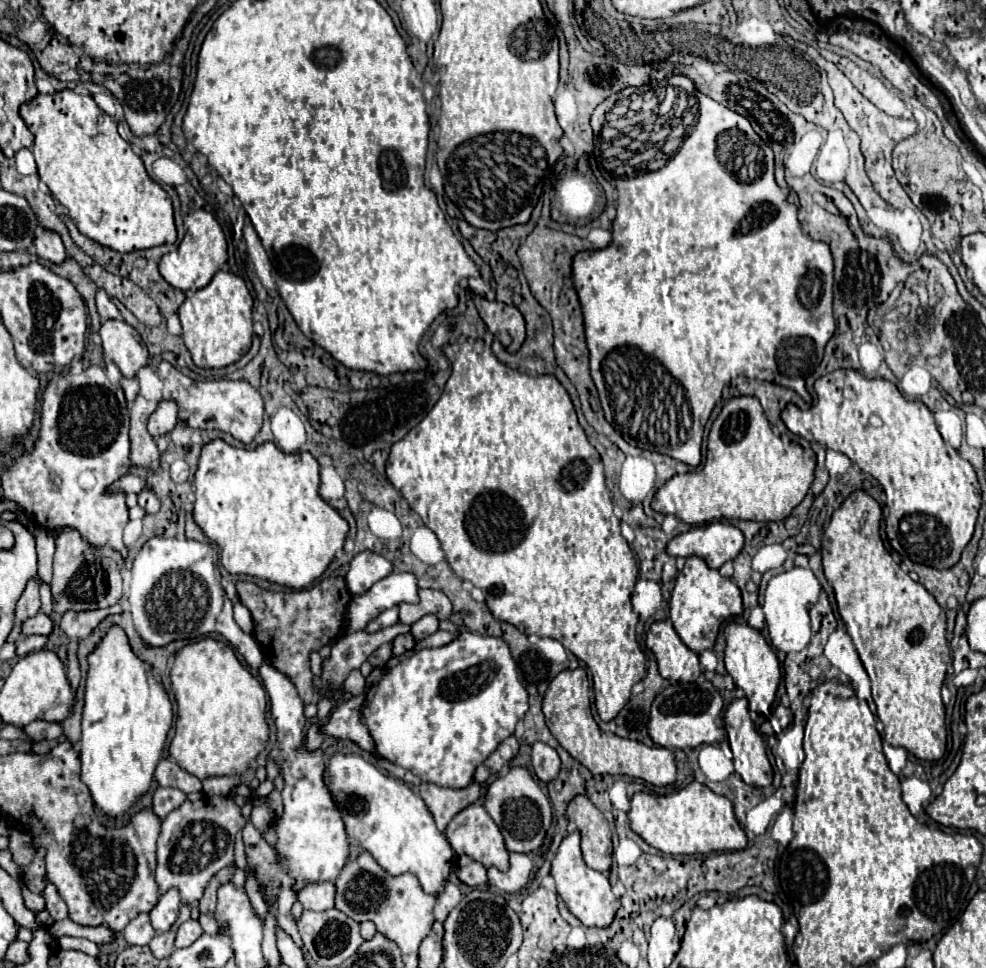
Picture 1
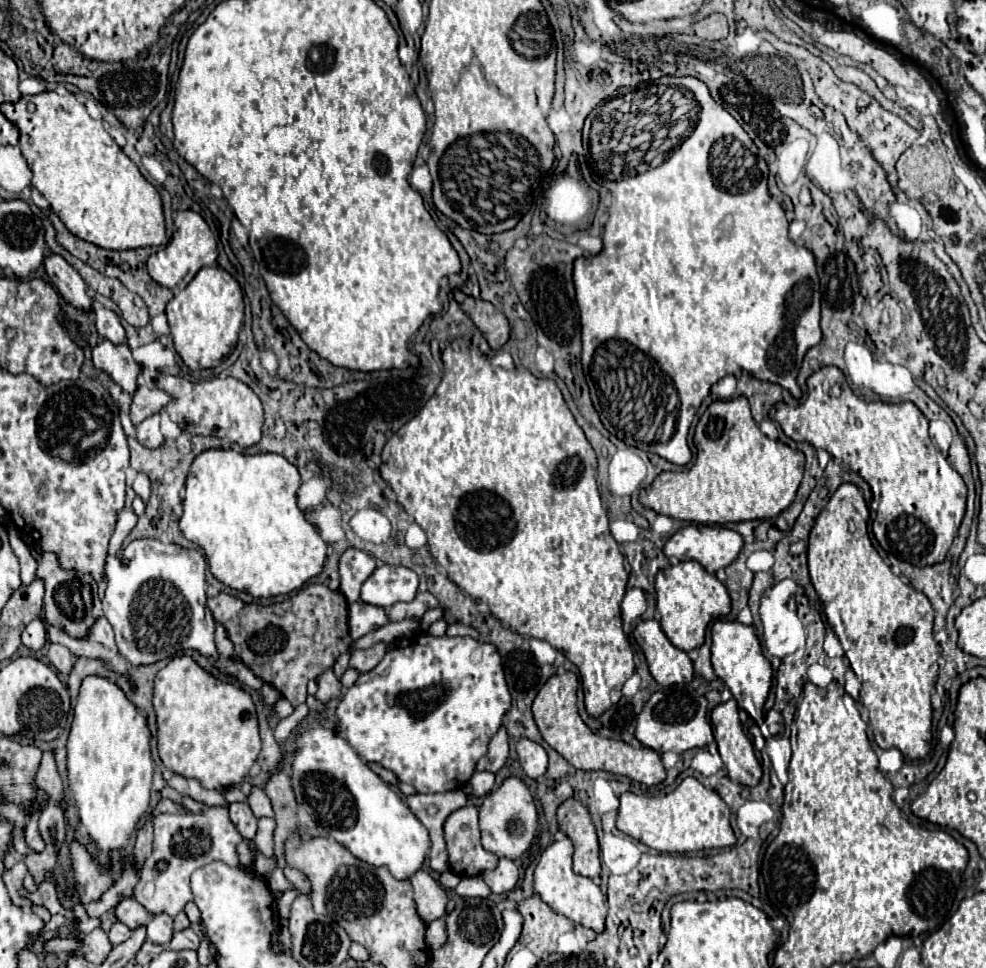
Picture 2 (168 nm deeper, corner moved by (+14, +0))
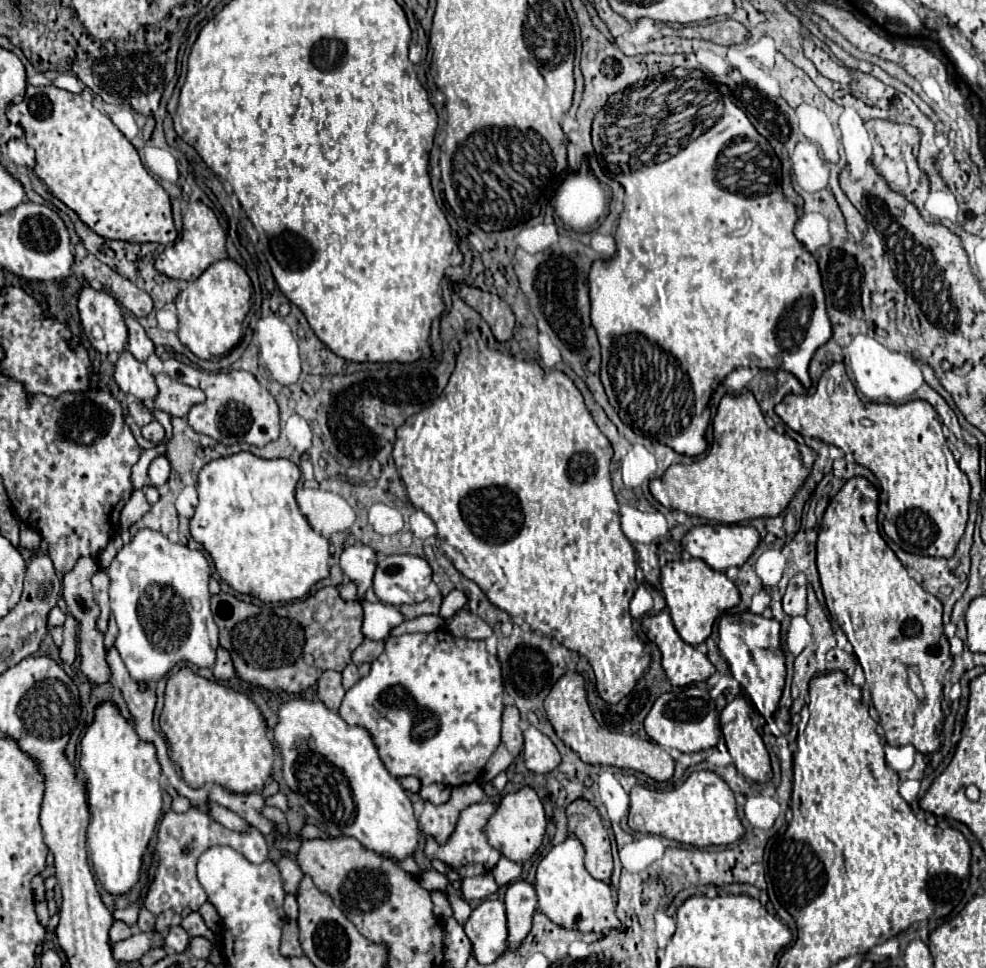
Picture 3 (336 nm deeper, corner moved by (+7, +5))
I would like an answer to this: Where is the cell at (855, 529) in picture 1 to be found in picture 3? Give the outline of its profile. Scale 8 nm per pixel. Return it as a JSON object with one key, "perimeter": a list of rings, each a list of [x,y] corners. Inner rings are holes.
{"perimeter":[[[853,477],[849,479],[841,491],[831,499],[827,511],[823,515],[821,521],[821,529],[819,529],[819,539],[816,542],[816,565],[819,567],[819,577],[821,577],[821,587],[825,597],[825,605],[831,613],[831,617],[841,625],[841,629],[845,631],[849,643],[855,649],[855,655],[859,659],[859,663],[863,665],[865,677],[867,677],[867,685],[871,689],[871,699],[873,699],[873,707],[877,709],[879,717],[881,717],[881,727],[885,731],[885,739],[889,745],[913,745],[917,751],[921,753],[933,753],[941,747],[941,731],[943,731],[943,711],[941,711],[941,695],[943,695],[943,679],[945,673],[949,671],[953,657],[949,653],[949,641],[943,635],[943,623],[941,623],[941,613],[943,607],[941,603],[927,593],[915,579],[909,577],[907,569],[901,565],[901,561],[897,559],[897,555],[893,553],[893,549],[885,543],[885,539],[879,535],[879,527],[877,527],[877,505],[879,505],[879,491],[875,489],[873,483],[869,483],[865,477]]]}

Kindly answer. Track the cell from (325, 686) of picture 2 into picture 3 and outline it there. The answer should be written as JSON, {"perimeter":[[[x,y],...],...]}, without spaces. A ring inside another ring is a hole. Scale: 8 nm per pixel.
{"perimeter":[[[325,671],[319,681],[317,681],[319,689],[317,689],[317,695],[319,699],[331,709],[331,711],[337,711],[341,701],[343,701],[343,695],[345,695],[345,689],[341,685],[341,673],[337,671]]]}

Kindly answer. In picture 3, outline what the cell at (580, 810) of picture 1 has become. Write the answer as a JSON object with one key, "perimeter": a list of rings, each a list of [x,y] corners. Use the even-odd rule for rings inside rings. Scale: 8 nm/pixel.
{"perimeter":[[[577,799],[567,807],[567,819],[569,831],[575,833],[585,847],[587,871],[595,879],[607,883],[613,873],[613,855],[609,833],[603,827],[597,809],[589,801]]]}

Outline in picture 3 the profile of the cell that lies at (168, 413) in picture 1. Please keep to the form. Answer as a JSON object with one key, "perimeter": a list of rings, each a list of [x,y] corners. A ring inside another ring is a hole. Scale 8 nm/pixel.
{"perimeter":[[[153,419],[149,425],[143,427],[143,437],[145,437],[147,441],[151,441],[151,443],[159,443],[159,441],[165,437],[165,431],[163,431],[161,423]]]}

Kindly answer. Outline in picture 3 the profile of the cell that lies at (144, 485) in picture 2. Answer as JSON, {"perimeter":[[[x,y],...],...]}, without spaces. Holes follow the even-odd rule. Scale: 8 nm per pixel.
{"perimeter":[[[157,457],[151,463],[151,467],[149,467],[149,479],[151,479],[151,483],[155,487],[161,487],[161,485],[167,483],[169,475],[171,475],[171,463],[169,463],[169,459],[167,457]]]}

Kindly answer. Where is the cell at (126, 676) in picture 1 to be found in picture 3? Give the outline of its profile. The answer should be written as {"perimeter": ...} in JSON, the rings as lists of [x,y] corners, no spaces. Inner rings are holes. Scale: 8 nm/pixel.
{"perimeter":[[[103,703],[95,709],[95,719],[81,739],[81,769],[87,777],[93,815],[87,841],[95,875],[111,895],[127,895],[139,881],[143,855],[163,807],[159,787],[161,767],[155,757],[155,747],[137,737],[133,725],[121,717],[113,703]]]}

